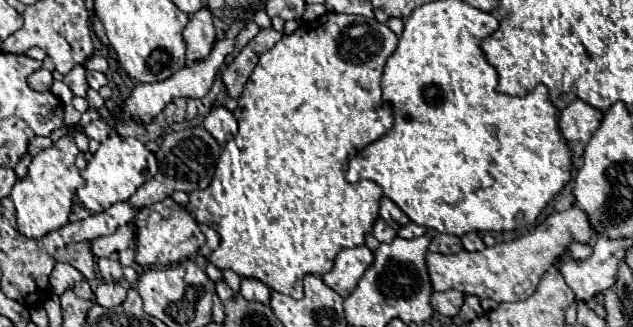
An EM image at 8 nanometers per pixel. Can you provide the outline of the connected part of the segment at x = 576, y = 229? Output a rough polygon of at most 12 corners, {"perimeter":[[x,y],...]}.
{"perimeter":[[581,209],[511,243],[427,253],[435,291],[527,299],[563,257],[591,241]]}

